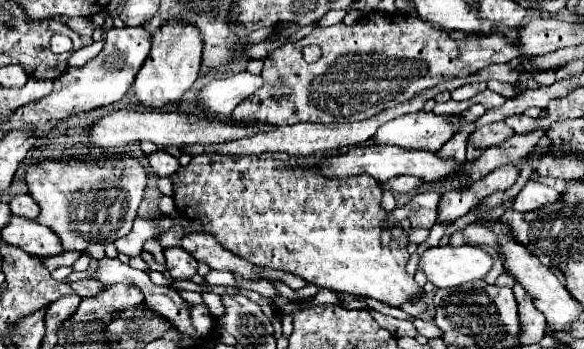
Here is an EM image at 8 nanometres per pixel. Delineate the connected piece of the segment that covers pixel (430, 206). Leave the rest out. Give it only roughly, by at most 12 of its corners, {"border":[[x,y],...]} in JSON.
{"border":[[440,182],[418,192],[410,204],[388,212],[408,218],[414,228],[430,228],[438,218]]}

